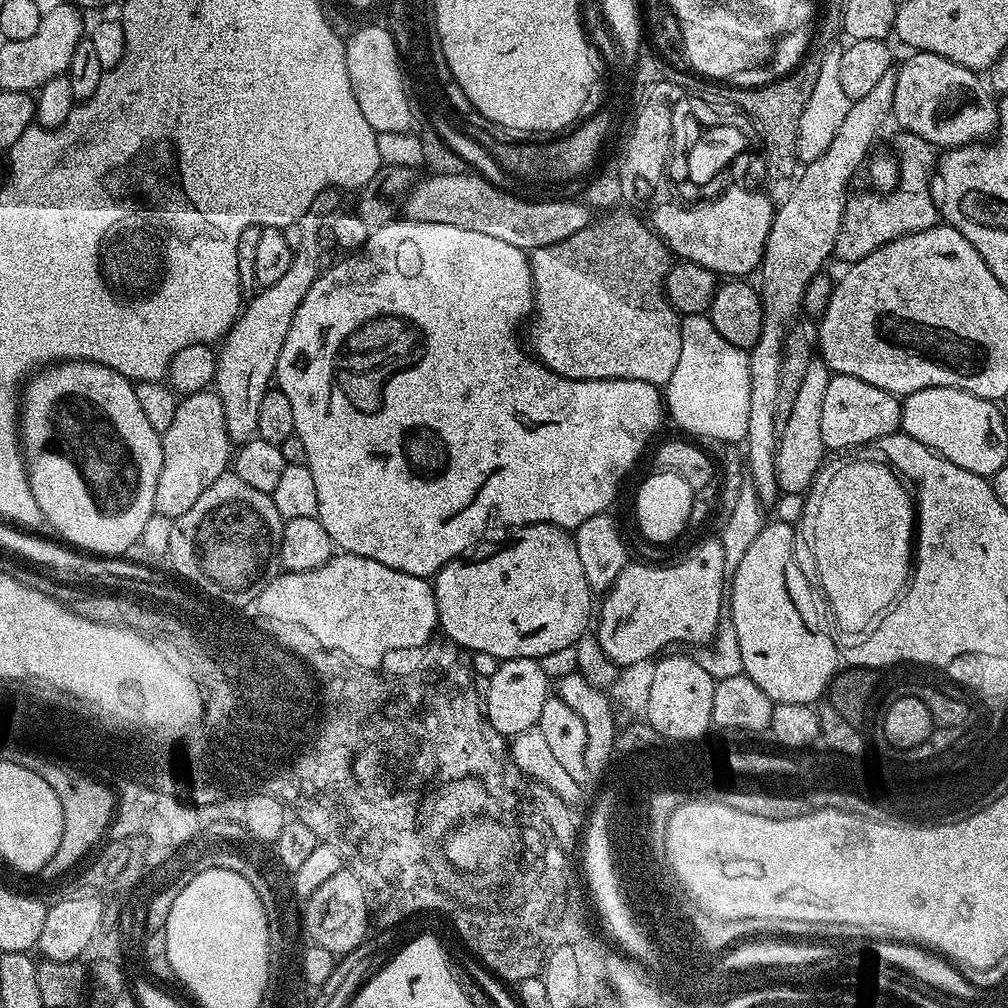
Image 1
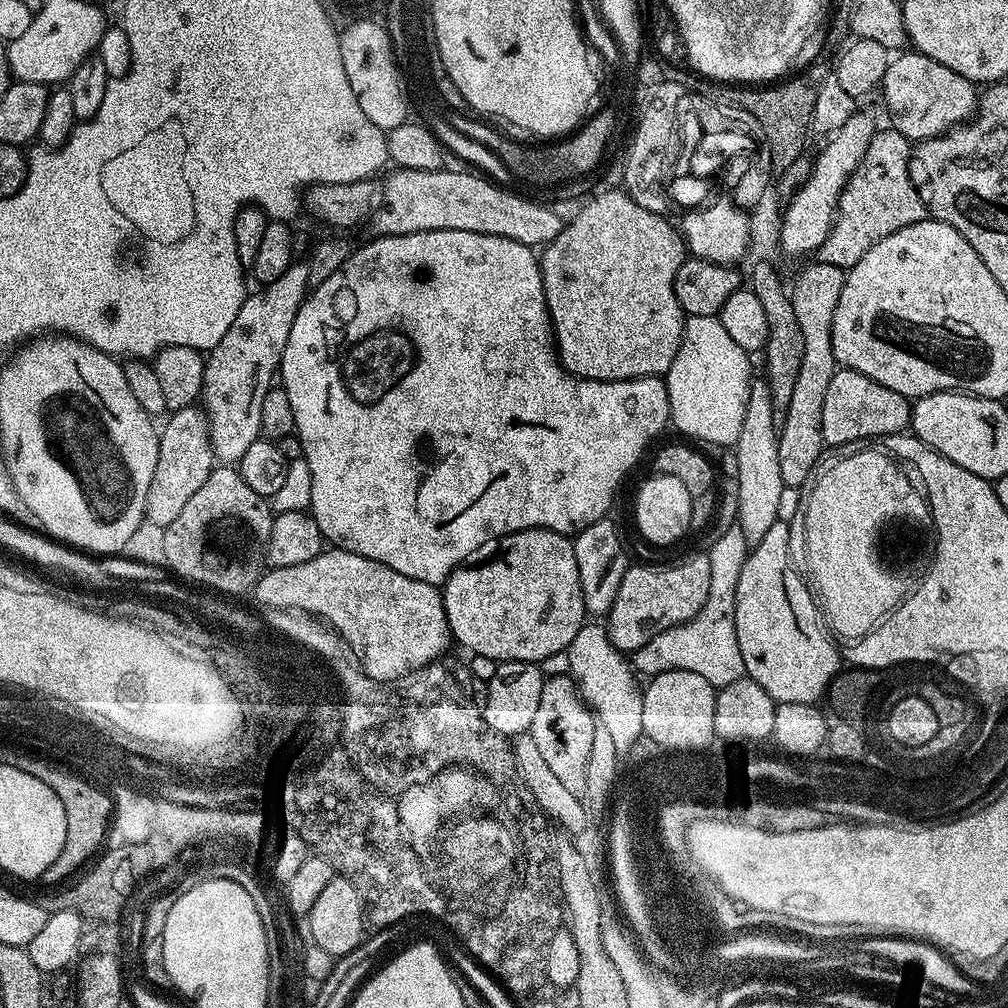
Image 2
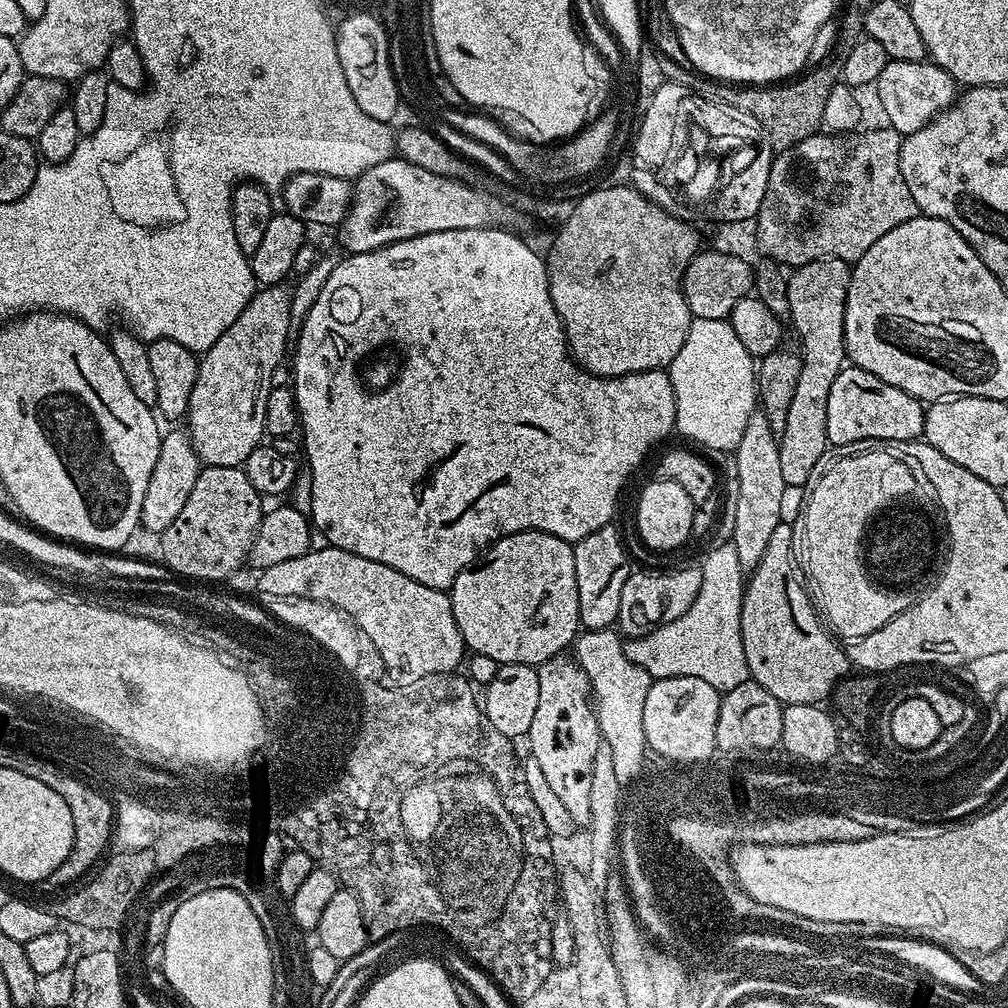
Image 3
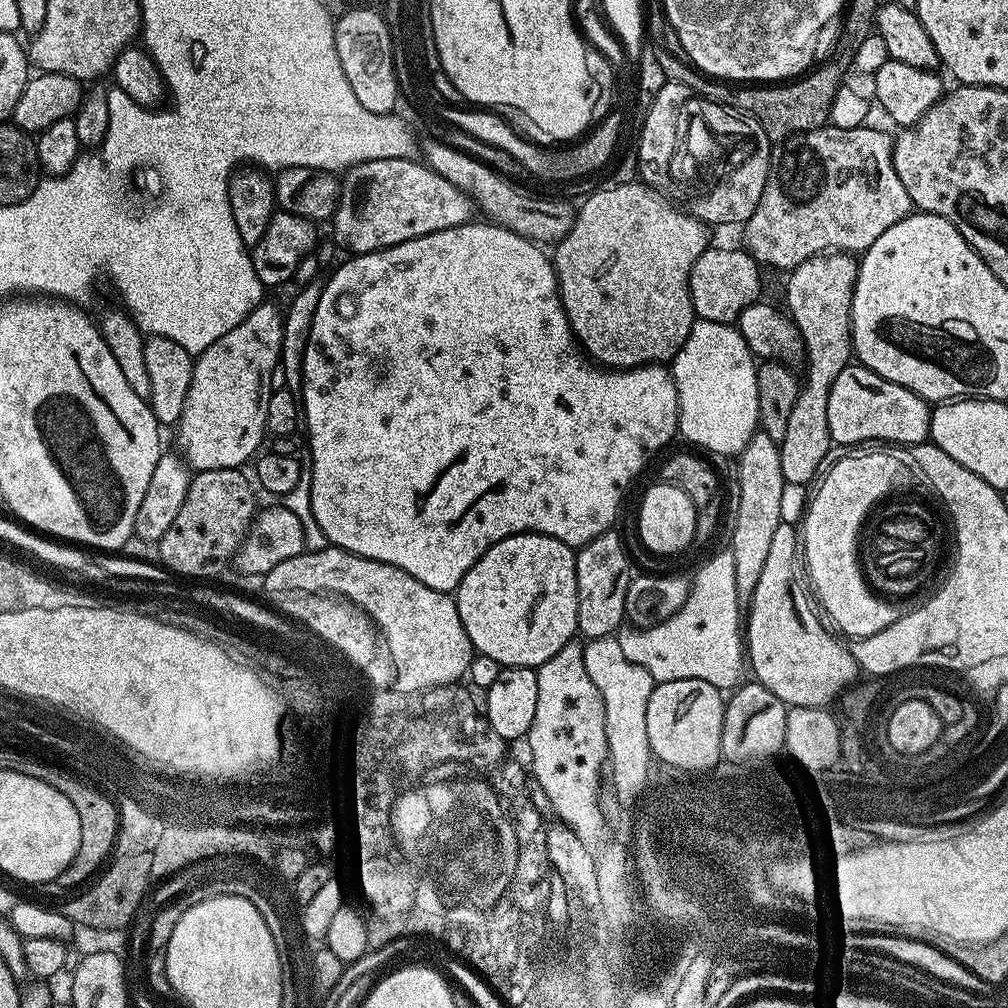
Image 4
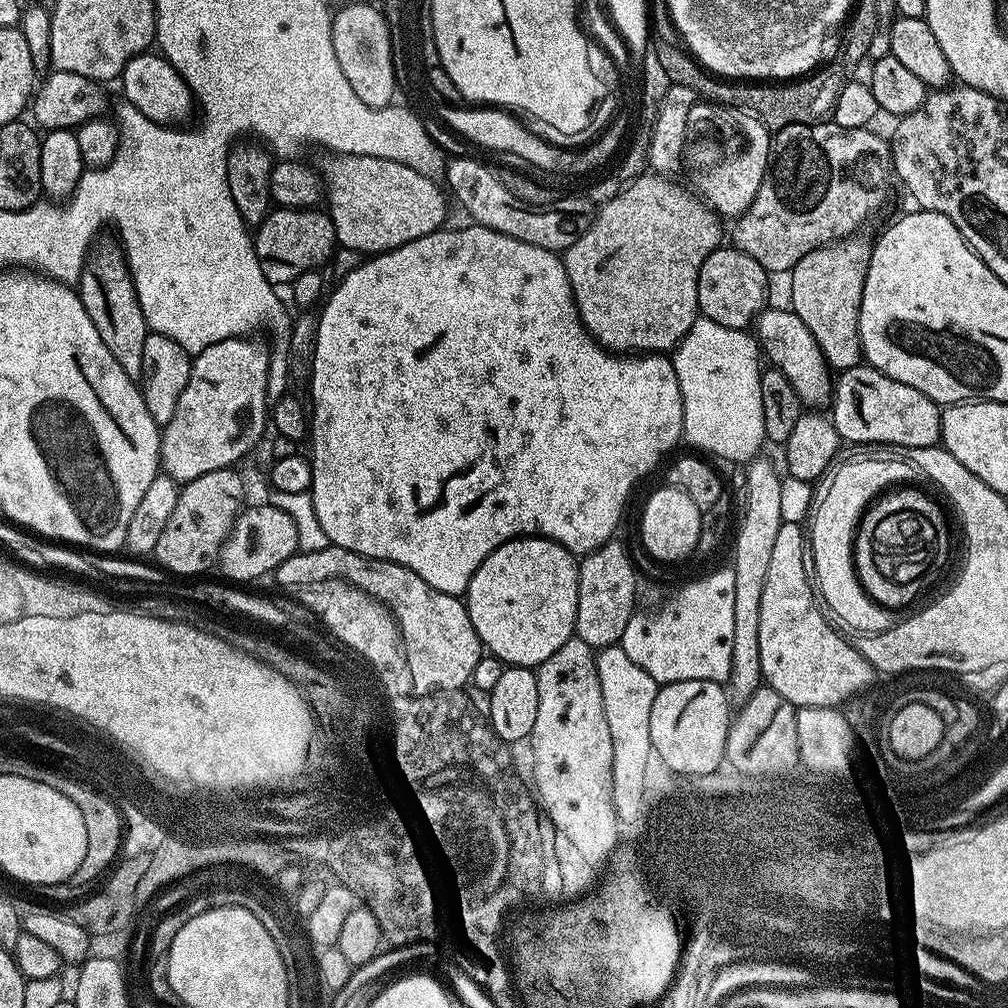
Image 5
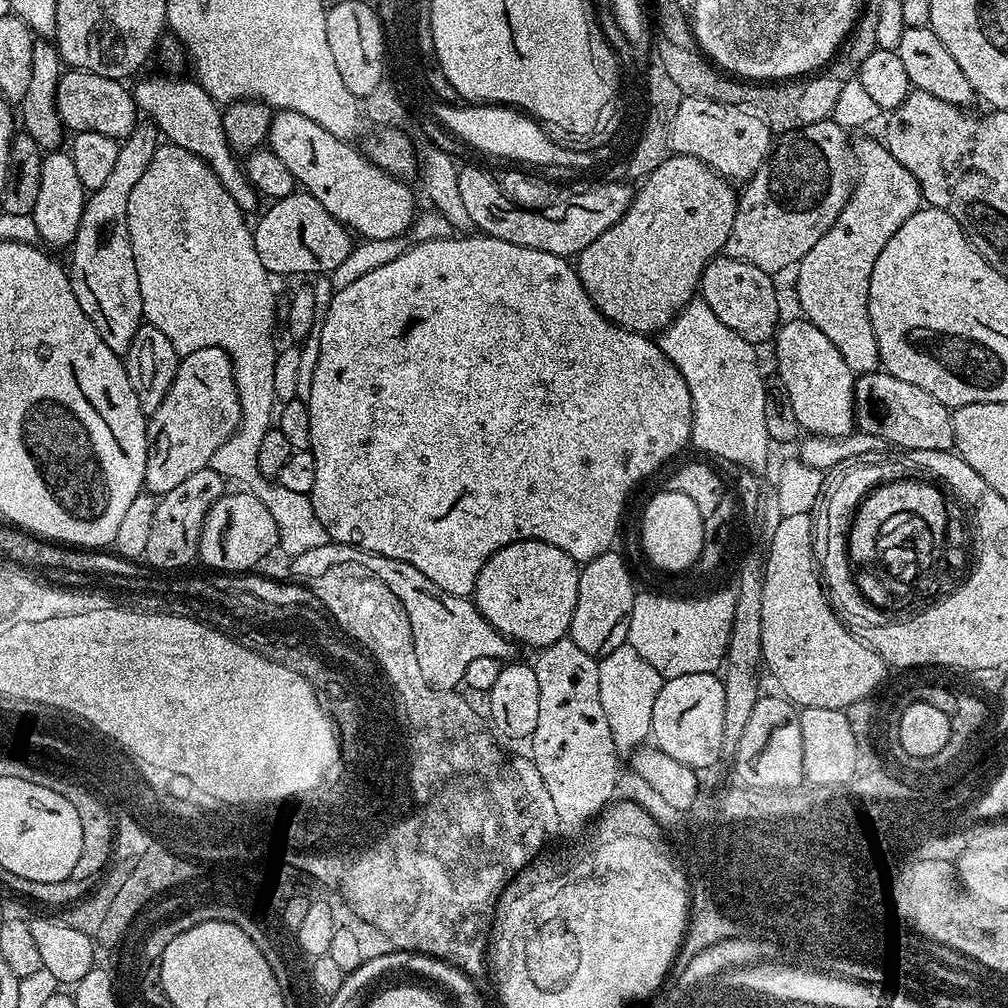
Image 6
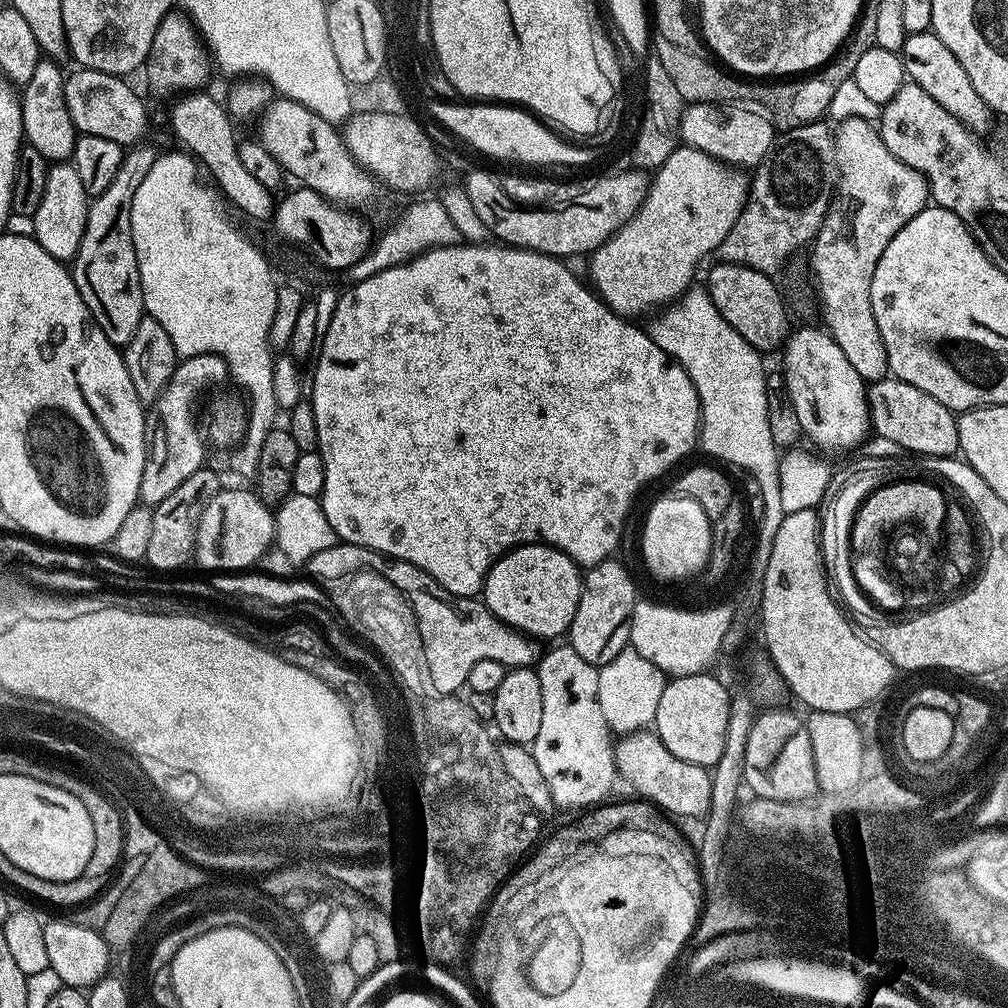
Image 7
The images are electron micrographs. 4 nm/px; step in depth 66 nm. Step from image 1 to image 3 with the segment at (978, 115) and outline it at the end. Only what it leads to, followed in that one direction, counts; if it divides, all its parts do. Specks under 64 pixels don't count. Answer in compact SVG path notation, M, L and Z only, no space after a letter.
M889 60L882 74L878 74L874 91L880 99L880 108L888 119L885 120L887 127L907 134L914 130L922 130L922 126L926 126L938 113L949 108L958 95L958 85L949 72L931 62Z

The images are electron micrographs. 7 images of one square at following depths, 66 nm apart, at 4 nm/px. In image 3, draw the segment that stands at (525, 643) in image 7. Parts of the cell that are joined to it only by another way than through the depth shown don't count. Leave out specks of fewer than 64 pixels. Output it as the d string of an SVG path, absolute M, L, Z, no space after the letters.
M348 552L348 560L356 560L356 568L352 568L352 598L346 602L349 612L352 612L360 624L371 633L372 639L380 646L384 657L394 665L394 670L405 684L417 684L431 676L443 676L457 671L456 668L465 663L466 645L458 630L458 622L454 622L452 598L447 591L422 586L414 578L386 566L382 562L374 562L370 558L352 558Z

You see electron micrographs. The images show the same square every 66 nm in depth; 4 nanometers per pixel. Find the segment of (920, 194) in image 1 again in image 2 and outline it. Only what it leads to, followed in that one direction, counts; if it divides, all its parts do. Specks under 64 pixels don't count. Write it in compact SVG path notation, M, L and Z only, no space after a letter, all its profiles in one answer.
M885 128L885 132L884 129L877 131L862 162L852 171L852 177L840 195L838 215L826 242L822 242L818 250L821 264L833 264L835 268L845 270L853 268L870 246L894 234L894 230L902 230L902 226L910 226L926 218L924 203L910 176L913 141L906 139L897 128Z

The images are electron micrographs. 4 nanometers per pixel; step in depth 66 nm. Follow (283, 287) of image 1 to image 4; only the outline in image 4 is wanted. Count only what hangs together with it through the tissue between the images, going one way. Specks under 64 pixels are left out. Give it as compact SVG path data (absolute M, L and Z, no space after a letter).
M262 302L230 334L222 334L218 342L195 357L190 390L186 390L180 418L174 425L179 455L182 460L184 455L183 463L189 469L205 472L240 468L261 451L260 443L266 437L264 388L273 387L272 371L278 363L278 352L272 344L280 346L283 342L281 311L268 303Z

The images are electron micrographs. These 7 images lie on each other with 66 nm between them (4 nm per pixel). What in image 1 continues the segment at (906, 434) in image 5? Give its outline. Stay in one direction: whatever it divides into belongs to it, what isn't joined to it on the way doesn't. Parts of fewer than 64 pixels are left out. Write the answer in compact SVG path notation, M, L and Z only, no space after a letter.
M833 375L830 386L826 386L826 398L822 401L822 442L825 449L856 448L859 444L871 445L884 436L900 428L901 401L892 393L878 386L870 386L870 382L862 382L862 378Z

